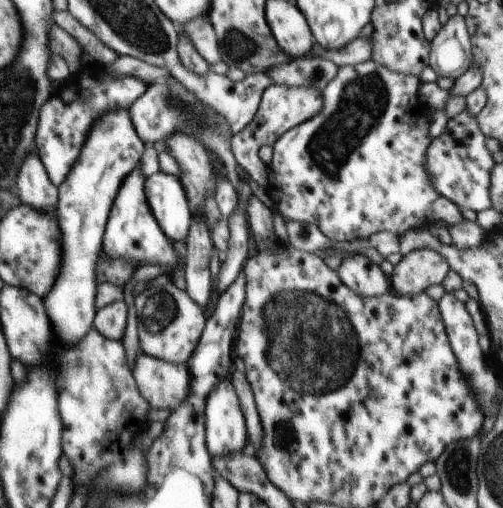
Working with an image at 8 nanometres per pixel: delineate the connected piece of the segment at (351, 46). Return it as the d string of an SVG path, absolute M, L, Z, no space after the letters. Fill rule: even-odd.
M371 37L368 39L355 38L351 43L345 45L344 48L333 50L323 49L323 47L317 44L317 41L314 41L313 49L305 57L322 57L323 59L333 61L338 67L351 66L372 59L371 47L373 47ZM314 49L317 52L314 52Z

